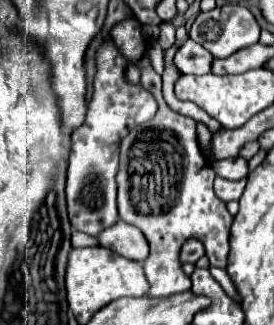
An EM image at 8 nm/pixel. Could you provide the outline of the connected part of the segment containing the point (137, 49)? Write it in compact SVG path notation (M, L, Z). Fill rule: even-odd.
M125 19L114 26L112 40L120 48L122 56L140 68L142 88L146 88L158 102L158 112L154 118L132 128L132 132L120 142L120 170L116 176L118 212L124 222L140 228L150 244L150 256L144 262L144 272L150 282L148 296L170 296L190 288L190 278L182 272L180 264L180 248L188 238L201 240L211 266L226 268L230 227L234 217L212 190L216 174L200 150L196 122L170 110L164 102L162 80L150 64L146 43L141 29L135 28L135 20Z

